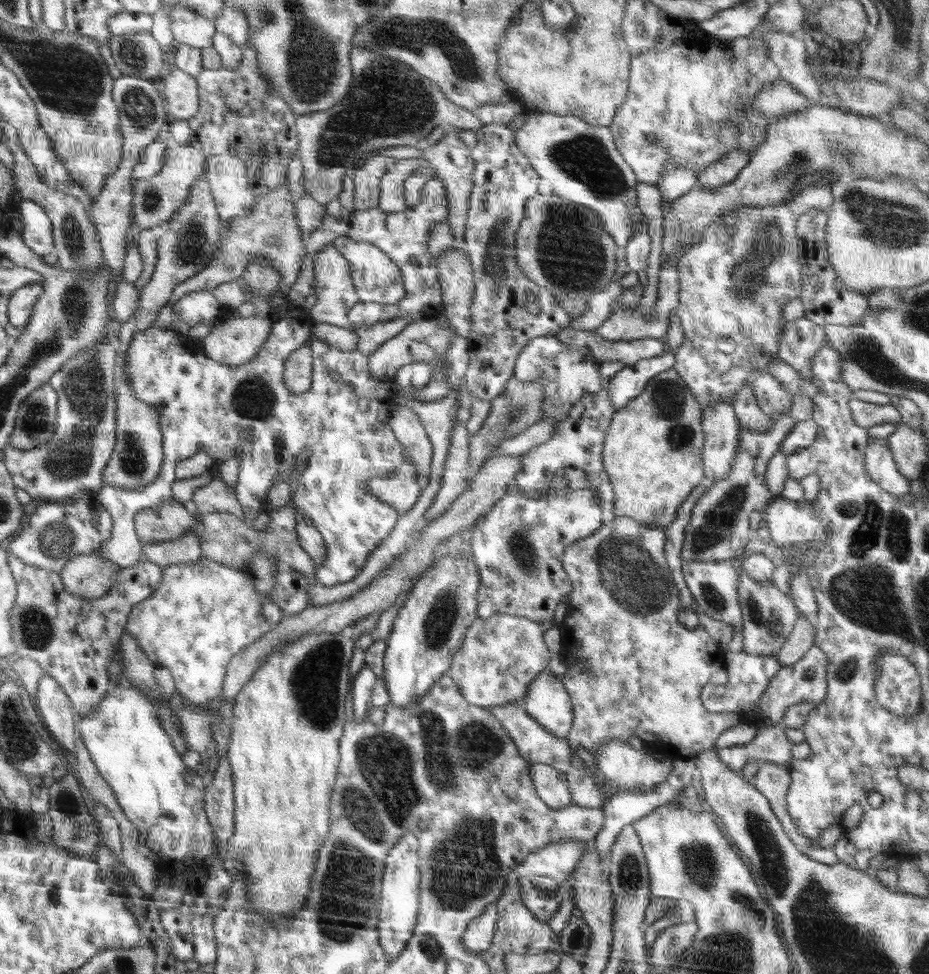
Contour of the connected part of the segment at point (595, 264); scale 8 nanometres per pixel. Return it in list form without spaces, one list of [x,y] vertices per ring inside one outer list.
[[[542,194],[532,196],[525,204],[525,215],[515,236],[515,259],[530,280],[553,294],[571,321],[586,312],[593,294],[631,271],[625,247],[618,247],[606,231],[599,230],[593,211],[564,197]]]

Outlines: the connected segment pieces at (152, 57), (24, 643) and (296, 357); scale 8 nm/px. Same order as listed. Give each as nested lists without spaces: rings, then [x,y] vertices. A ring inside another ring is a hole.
[[[150,31],[113,36],[108,45],[114,64],[123,75],[159,81],[166,71],[164,52]]]
[[[9,553],[9,566],[17,581],[17,598],[11,610],[13,640],[17,646],[14,659],[38,662],[70,699],[79,716],[98,709],[110,687],[109,662],[118,651],[118,642],[128,623],[129,612],[137,603],[155,593],[162,580],[162,568],[154,562],[118,568],[119,580],[102,598],[84,599],[70,593],[60,574],[24,564]]]
[[[309,344],[300,345],[290,353],[282,372],[282,381],[294,394],[306,392],[311,387],[313,358]]]

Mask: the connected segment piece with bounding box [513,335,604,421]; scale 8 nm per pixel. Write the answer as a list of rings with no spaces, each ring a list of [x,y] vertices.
[[[548,335],[548,336],[537,336],[536,338],[533,338],[526,344],[524,348],[519,352],[518,358],[515,362],[515,371],[513,374],[514,378],[517,378],[519,381],[538,381],[544,389],[545,392],[545,400],[543,400],[543,418],[539,421],[543,421],[544,419],[558,419],[564,420],[569,413],[569,410],[573,407],[573,404],[575,402],[578,402],[582,396],[586,393],[593,393],[598,392],[603,387],[603,380],[601,379],[600,373],[597,371],[598,363],[596,363],[593,358],[589,358],[587,354],[582,354],[580,350],[575,348],[575,346],[567,346],[567,344],[564,344],[561,340],[558,340],[555,336]]]

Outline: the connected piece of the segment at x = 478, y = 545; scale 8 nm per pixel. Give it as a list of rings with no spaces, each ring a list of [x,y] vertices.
[[[510,485],[503,498],[476,523],[471,538],[471,554],[480,577],[477,617],[486,620],[493,614],[506,613],[537,623],[551,620],[555,608],[572,590],[562,556],[571,544],[601,528],[601,516],[600,503],[590,490],[564,488],[528,497]]]

